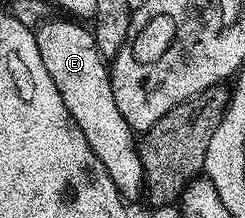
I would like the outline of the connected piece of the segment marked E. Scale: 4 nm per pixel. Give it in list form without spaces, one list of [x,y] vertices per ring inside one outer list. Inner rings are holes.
[[[50,18],[37,26],[34,37],[36,46],[40,46],[40,58],[44,58],[44,70],[56,82],[68,114],[80,126],[92,154],[100,158],[108,178],[118,187],[123,200],[143,199],[146,179],[144,166],[140,166],[138,140],[133,128],[128,126],[124,114],[116,107],[116,98],[112,98],[112,82],[107,61],[100,54],[94,41],[93,31],[85,23],[75,22],[70,18],[56,20]],[[74,23],[74,24],[73,24]]]

